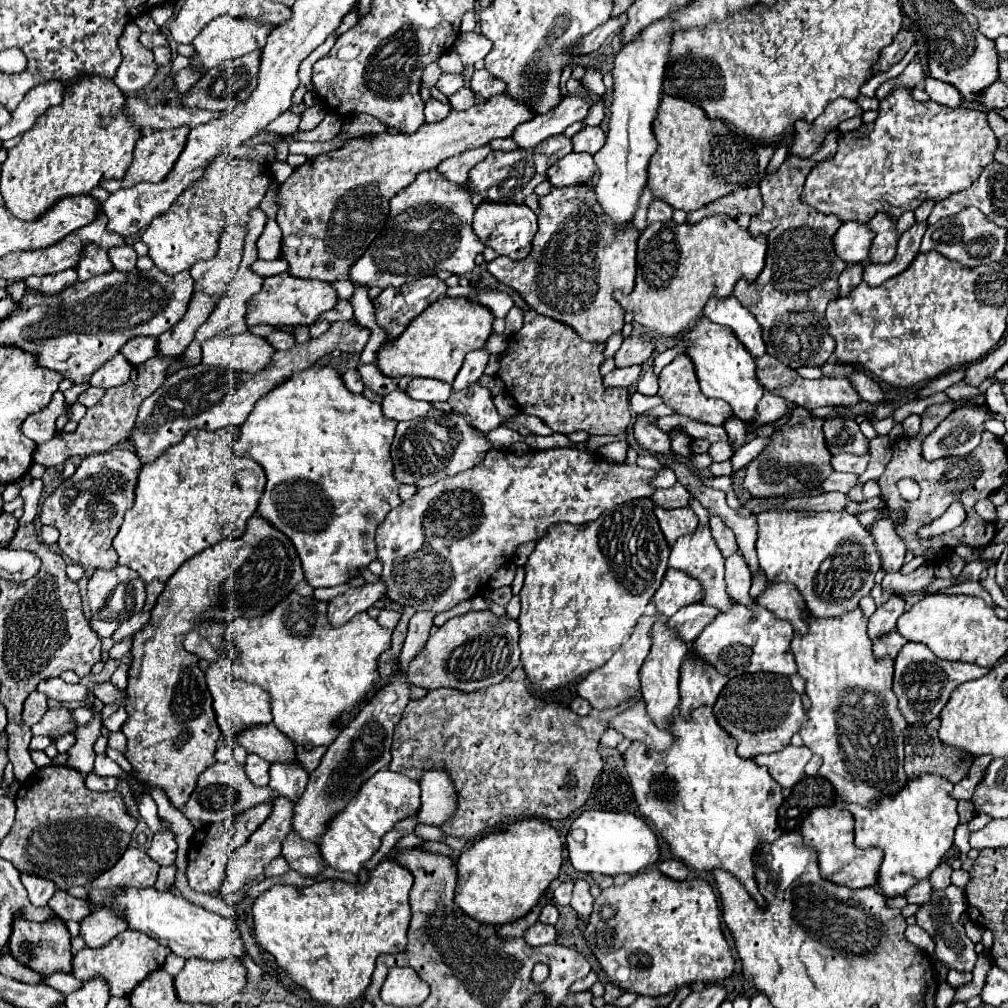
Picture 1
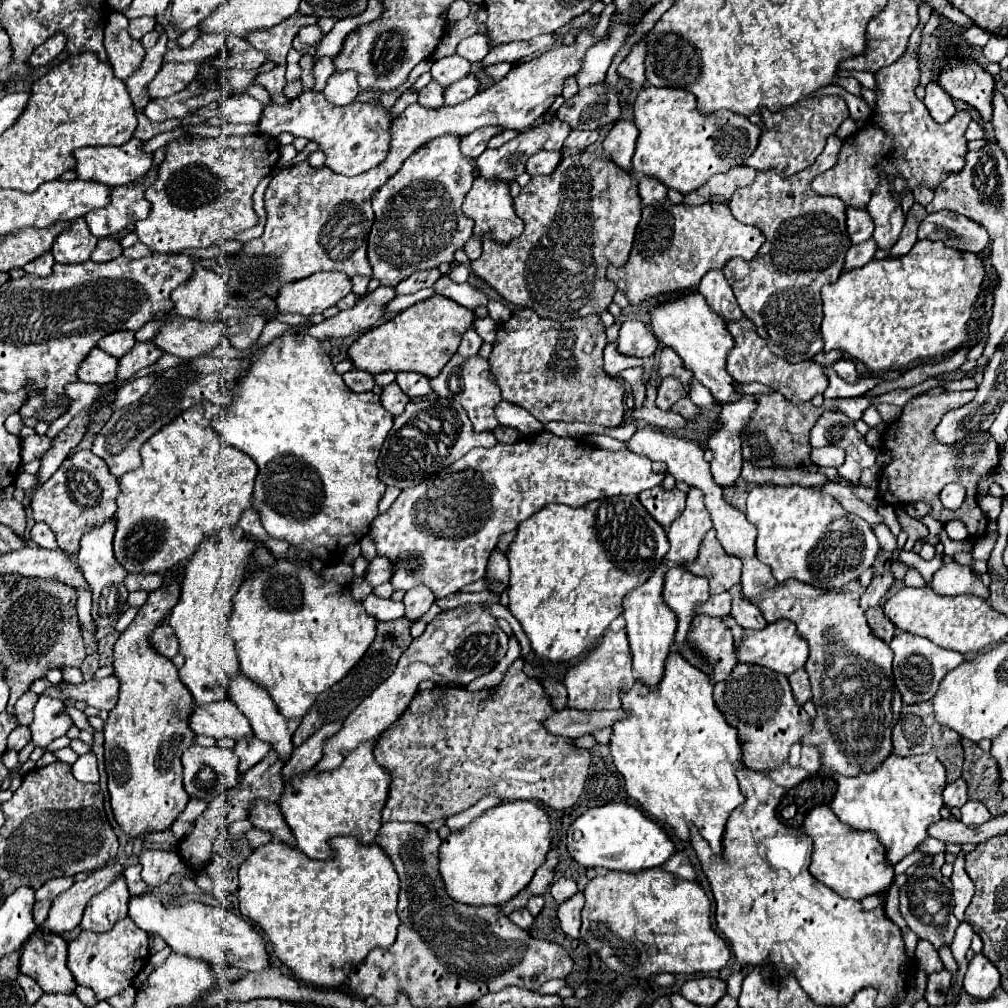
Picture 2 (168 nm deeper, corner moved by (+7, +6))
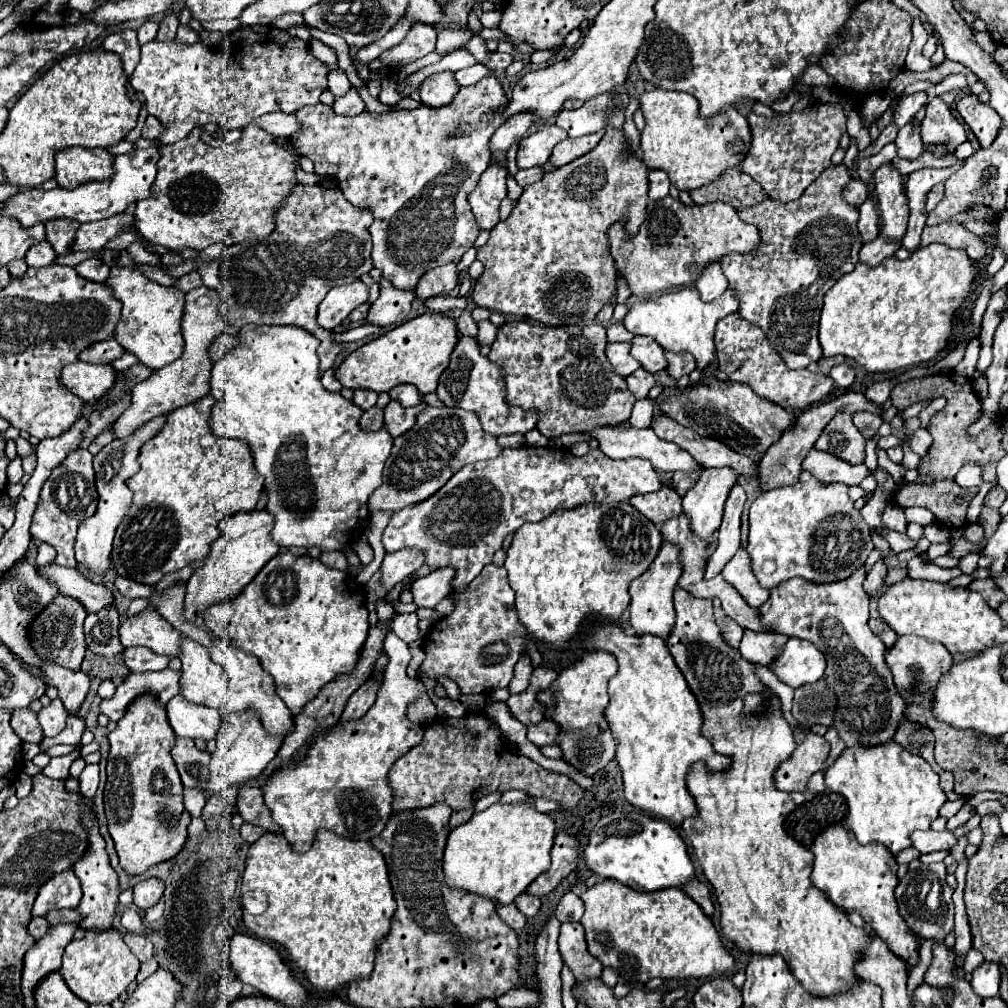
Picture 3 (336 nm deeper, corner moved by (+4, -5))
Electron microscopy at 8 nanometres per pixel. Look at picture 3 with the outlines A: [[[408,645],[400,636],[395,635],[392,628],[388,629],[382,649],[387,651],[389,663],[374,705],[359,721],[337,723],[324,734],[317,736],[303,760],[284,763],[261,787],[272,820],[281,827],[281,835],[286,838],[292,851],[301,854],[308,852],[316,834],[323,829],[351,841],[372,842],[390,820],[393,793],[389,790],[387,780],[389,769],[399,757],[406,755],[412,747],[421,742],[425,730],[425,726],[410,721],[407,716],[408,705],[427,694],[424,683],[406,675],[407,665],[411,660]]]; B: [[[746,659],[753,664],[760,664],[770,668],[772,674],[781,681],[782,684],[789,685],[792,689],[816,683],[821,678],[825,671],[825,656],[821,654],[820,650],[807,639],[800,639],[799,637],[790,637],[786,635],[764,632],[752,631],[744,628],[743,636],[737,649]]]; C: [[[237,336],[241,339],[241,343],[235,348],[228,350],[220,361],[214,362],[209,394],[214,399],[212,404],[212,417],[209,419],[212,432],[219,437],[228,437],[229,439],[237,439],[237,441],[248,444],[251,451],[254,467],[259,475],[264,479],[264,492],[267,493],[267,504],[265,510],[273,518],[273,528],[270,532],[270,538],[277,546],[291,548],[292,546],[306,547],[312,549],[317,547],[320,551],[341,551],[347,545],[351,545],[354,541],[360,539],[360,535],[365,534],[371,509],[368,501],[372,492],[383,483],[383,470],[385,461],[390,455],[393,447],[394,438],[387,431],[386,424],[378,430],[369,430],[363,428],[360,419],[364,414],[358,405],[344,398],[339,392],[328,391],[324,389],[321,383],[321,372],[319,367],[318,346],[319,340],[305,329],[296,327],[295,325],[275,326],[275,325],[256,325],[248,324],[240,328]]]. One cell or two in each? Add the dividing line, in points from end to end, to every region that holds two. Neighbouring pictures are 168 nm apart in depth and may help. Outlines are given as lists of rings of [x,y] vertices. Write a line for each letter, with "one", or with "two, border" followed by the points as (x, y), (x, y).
A: one
B: two, border (789, 638), (778, 652), (766, 665)
C: one

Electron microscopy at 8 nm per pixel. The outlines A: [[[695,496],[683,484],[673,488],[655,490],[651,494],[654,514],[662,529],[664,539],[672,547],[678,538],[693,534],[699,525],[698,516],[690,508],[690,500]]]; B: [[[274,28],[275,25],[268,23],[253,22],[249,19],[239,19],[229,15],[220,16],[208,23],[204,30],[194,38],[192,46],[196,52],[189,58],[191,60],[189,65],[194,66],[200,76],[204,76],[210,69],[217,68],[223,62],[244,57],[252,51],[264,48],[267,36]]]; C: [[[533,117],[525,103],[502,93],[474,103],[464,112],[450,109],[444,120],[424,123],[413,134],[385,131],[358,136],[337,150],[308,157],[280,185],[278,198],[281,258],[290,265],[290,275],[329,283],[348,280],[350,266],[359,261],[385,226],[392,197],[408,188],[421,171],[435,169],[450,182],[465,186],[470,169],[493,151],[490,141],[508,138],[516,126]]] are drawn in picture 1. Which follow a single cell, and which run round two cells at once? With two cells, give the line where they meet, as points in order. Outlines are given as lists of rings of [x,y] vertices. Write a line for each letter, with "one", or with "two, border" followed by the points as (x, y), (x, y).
A: two, border (689, 506), (686, 505), (675, 509), (655, 507)
B: one
C: two, border (488, 145), (479, 145), (454, 154), (444, 159), (435, 169)

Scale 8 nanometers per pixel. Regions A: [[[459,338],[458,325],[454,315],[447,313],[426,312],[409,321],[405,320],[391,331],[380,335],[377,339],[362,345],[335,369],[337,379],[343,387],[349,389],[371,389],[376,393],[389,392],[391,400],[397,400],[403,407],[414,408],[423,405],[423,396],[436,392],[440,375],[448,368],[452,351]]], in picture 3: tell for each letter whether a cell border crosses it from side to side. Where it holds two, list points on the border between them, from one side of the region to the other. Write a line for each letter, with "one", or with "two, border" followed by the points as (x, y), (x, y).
A: two, border (389, 392), (396, 384), (411, 383), (423, 395)

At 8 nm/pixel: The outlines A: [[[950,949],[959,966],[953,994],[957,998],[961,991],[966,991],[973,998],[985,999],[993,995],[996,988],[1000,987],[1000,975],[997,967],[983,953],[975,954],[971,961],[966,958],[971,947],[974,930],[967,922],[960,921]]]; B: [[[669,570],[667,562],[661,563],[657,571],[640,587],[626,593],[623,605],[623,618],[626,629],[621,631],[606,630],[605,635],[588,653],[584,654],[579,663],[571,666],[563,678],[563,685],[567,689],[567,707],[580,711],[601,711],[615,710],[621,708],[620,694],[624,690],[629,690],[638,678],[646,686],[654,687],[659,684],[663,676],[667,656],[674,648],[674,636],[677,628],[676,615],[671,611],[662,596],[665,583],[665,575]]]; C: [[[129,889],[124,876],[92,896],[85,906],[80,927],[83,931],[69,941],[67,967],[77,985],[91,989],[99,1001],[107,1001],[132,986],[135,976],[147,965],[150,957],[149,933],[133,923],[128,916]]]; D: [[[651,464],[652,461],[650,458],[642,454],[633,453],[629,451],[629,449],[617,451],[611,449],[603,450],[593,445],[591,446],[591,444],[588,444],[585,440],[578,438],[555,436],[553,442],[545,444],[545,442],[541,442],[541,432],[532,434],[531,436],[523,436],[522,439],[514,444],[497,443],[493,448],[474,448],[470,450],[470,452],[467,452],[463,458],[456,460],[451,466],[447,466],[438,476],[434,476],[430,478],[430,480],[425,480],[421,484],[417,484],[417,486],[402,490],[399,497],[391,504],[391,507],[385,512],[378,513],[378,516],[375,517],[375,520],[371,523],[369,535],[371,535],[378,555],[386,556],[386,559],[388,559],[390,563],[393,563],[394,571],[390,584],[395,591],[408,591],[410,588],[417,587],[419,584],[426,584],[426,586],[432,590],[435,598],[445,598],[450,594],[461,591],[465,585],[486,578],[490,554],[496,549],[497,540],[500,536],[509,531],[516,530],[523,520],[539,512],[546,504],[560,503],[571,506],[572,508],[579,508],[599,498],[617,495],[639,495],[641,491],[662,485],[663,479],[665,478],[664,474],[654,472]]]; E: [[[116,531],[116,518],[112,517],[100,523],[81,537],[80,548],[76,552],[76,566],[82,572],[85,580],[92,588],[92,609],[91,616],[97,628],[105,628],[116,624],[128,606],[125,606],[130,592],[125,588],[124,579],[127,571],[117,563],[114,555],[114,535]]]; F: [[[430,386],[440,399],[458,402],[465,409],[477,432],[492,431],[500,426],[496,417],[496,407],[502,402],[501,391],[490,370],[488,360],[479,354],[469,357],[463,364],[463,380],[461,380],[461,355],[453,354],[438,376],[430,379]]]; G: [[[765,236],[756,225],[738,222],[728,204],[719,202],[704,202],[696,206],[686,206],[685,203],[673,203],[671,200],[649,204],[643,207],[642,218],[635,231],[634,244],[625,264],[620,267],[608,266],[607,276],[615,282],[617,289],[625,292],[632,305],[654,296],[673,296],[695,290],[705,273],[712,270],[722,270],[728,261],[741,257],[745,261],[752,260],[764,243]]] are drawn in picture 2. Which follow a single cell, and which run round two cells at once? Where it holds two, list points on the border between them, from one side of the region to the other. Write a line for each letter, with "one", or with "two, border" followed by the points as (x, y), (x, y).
A: two, border (970, 961), (967, 964), (968, 966), (962, 981), (964, 989)
B: two, border (626, 629), (631, 666), (633, 673), (637, 677)
C: two, border (127, 916), (119, 919), (107, 931), (83, 931)
D: one
E: one
F: one
G: one

